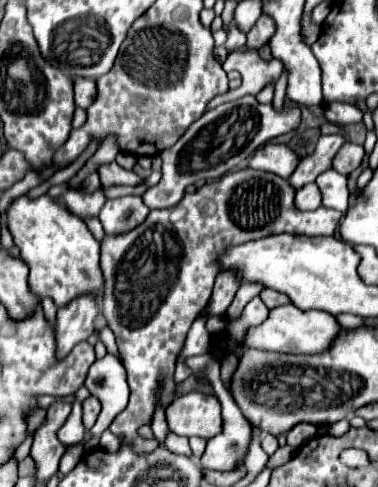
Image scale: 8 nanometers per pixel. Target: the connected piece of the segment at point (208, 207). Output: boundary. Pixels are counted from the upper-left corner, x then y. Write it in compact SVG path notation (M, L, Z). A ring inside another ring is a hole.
M240 169L234 173L226 173L216 181L206 183L196 193L186 193L178 207L150 211L148 219L138 225L134 231L126 235L106 237L100 253L100 267L104 273L104 299L102 313L108 321L108 327L116 335L120 359L124 369L128 371L130 385L130 403L128 407L114 417L108 431L112 431L120 443L134 447L136 453L148 455L158 449L156 439L146 439L138 433L140 427L150 425L156 407L166 409L178 397L178 383L174 381L176 359L186 343L186 335L194 319L208 305L212 295L214 279L220 273L218 255L226 251L226 247L234 247L238 243L262 239L266 235L276 233L296 233L308 237L330 237L336 233L342 213L326 207L318 207L316 211L294 211L294 189L278 175Z

